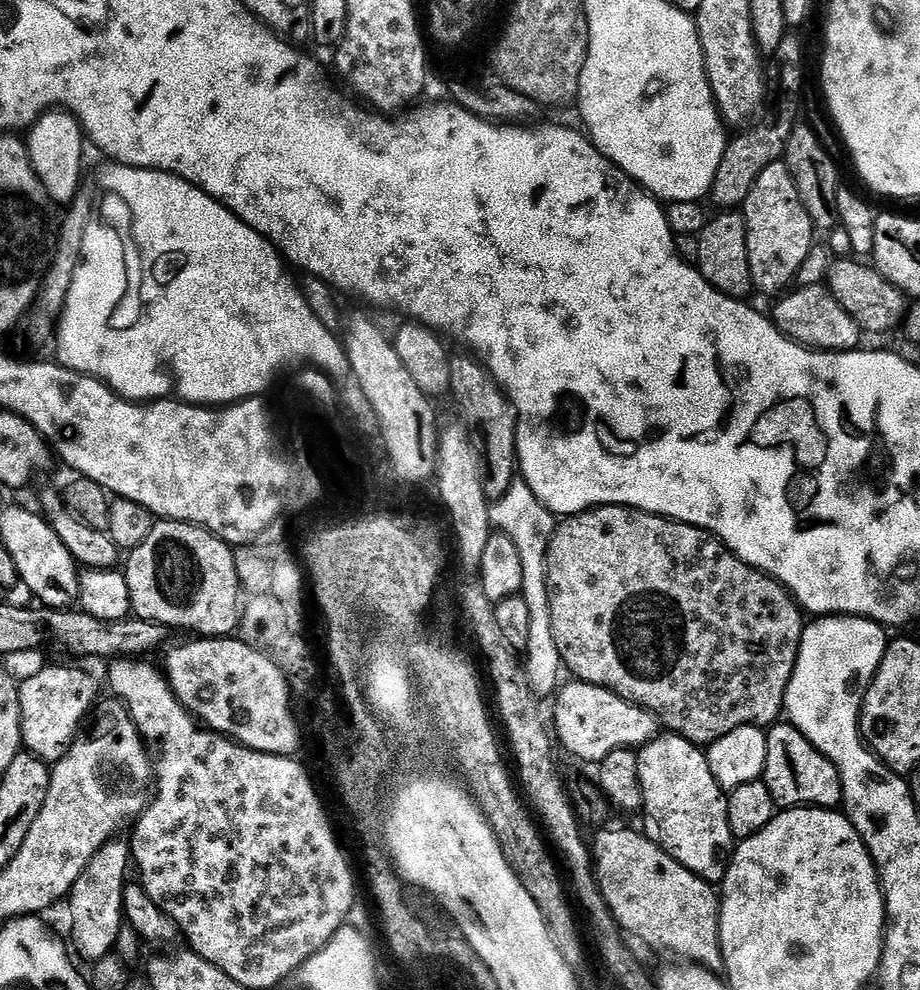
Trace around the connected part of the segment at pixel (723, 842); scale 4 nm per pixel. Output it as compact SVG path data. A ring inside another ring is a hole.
M675 734L657 735L639 749L637 774L640 779L641 794L643 796L642 812L648 815L648 824L652 828L660 828L660 832L651 833L650 838L670 858L674 858L686 870L695 876L705 878L723 877L728 871L728 862L734 851L734 837L730 830L728 817L728 798L725 789L720 787L714 774L710 770L705 749L691 744L686 738Z

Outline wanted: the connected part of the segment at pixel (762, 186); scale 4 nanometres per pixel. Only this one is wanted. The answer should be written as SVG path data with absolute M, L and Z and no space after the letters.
M787 163L771 164L762 170L762 174L758 174L750 194L744 199L742 215L748 231L748 257L753 285L764 292L783 293L795 281L802 262L806 262L814 247L814 225Z

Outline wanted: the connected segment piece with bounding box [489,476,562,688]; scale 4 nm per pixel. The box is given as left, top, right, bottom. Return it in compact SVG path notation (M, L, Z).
M518 476L503 497L491 505L489 516L493 529L503 536L510 537L518 549L522 565L521 597L530 612L532 653L529 656L542 656L542 684L548 680L548 688L556 688L560 682L558 674L562 672L562 661L553 638L547 575L548 546L555 532L555 515L538 502L537 496L530 490L523 477Z

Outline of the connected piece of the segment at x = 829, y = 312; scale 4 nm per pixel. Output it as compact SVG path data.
M815 284L809 288L796 288L784 298L776 308L774 323L785 336L806 348L826 352L850 352L861 347L860 325L854 322L854 318L850 318L850 314L846 314L844 307L833 298L827 287Z

